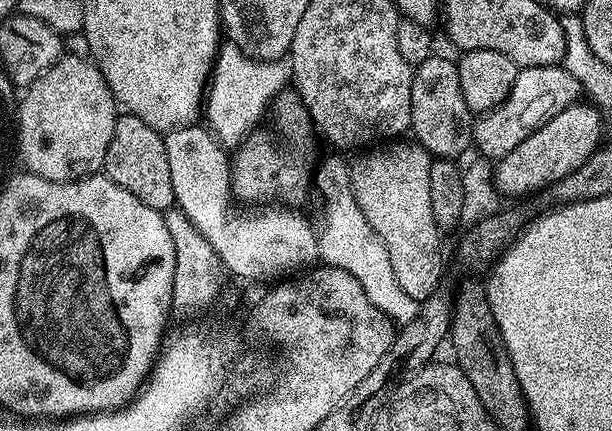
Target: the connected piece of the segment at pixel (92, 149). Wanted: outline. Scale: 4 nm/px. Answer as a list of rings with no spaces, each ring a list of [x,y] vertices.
[[[60,57],[22,90],[23,98],[19,101],[19,153],[27,164],[24,166],[38,177],[50,181],[77,181],[81,177],[98,174],[105,163],[105,151],[109,151],[109,139],[113,139],[117,102],[99,66],[94,60],[83,57]]]

